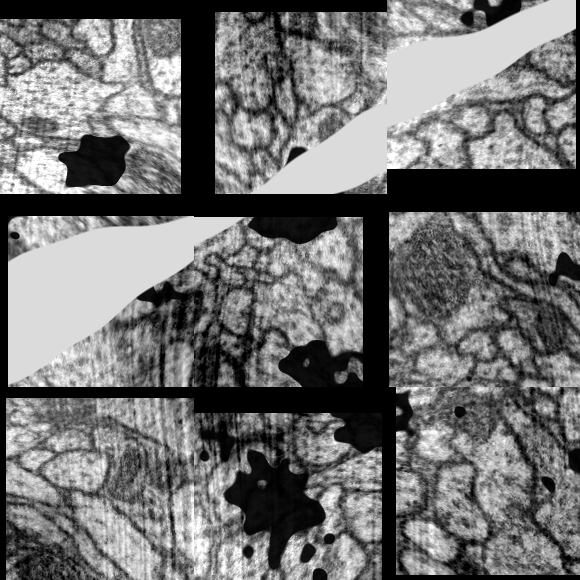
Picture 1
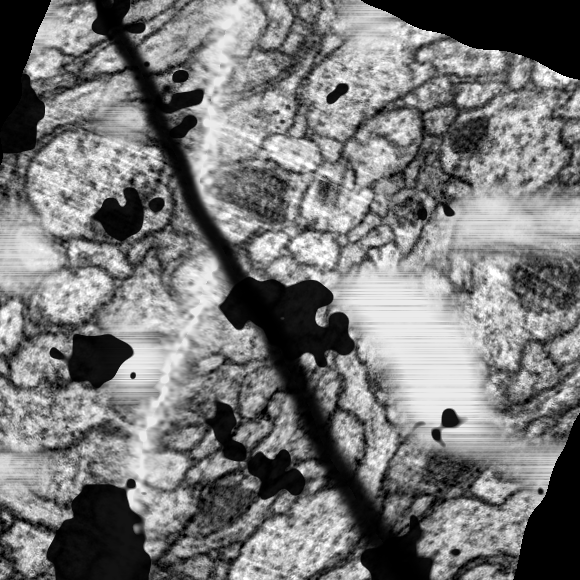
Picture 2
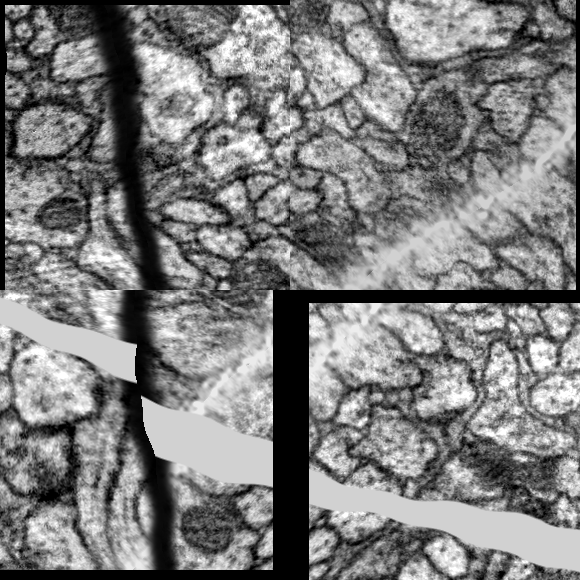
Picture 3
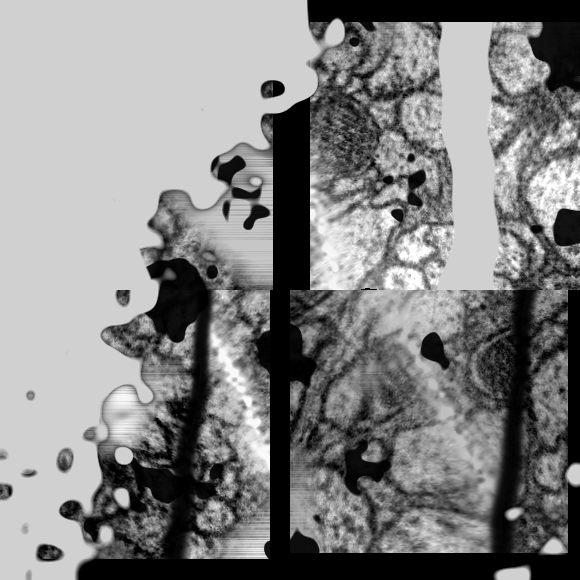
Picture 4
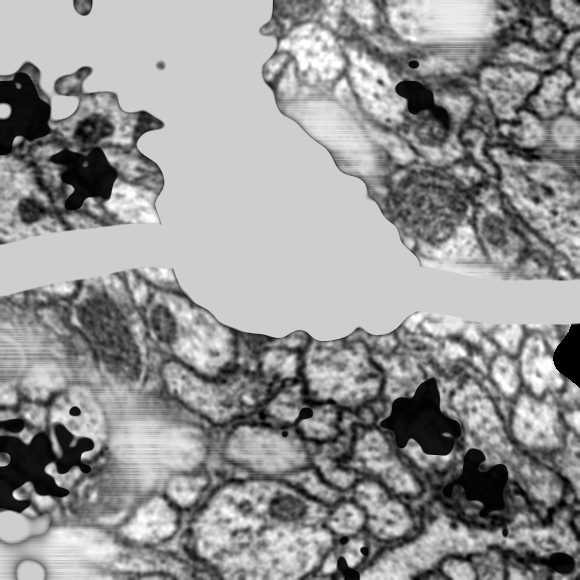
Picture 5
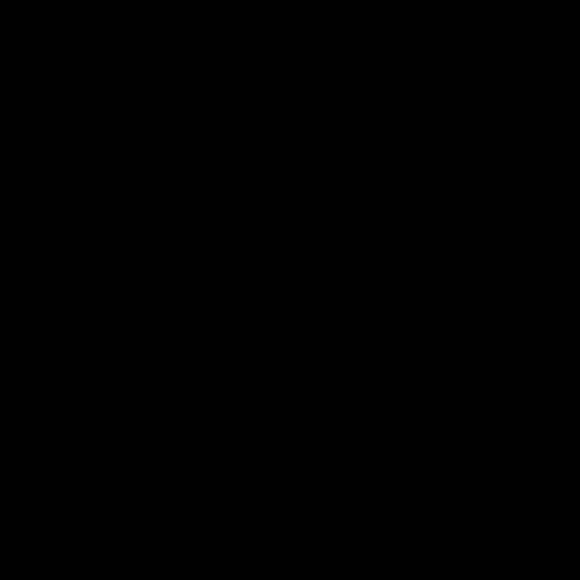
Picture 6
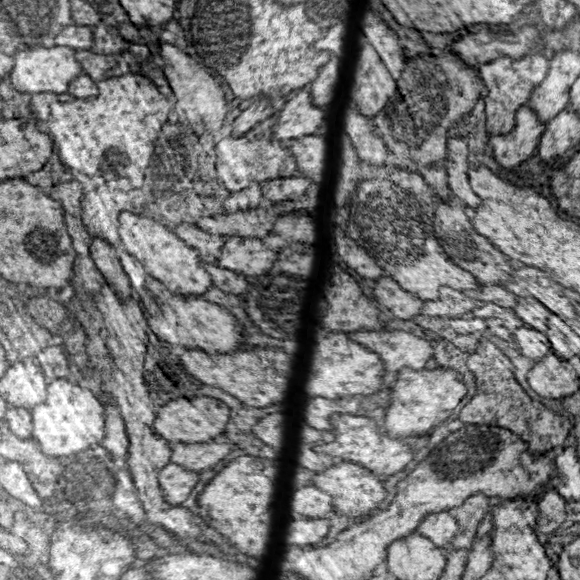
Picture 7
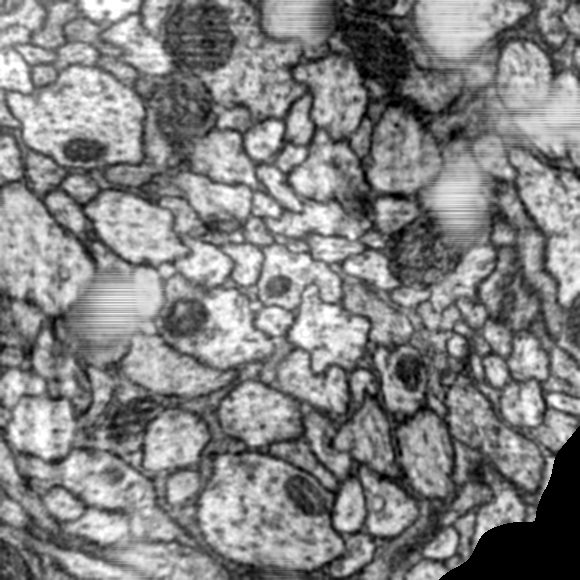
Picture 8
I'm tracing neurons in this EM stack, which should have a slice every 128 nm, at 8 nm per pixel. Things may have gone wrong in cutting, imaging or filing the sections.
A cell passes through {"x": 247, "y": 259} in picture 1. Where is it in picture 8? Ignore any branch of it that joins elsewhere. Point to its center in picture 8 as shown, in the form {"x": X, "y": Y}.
{"x": 263, "y": 204}

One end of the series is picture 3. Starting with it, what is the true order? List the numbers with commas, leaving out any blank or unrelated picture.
3, 7, 5, 4, 8, 2, 1

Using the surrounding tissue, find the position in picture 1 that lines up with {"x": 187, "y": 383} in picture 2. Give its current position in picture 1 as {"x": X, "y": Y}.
{"x": 474, "y": 392}

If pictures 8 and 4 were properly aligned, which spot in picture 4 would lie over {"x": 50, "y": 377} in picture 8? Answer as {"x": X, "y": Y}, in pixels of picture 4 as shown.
{"x": 480, "y": 317}

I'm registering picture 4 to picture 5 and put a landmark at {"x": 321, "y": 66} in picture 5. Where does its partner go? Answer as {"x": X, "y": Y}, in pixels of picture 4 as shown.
{"x": 516, "y": 67}

